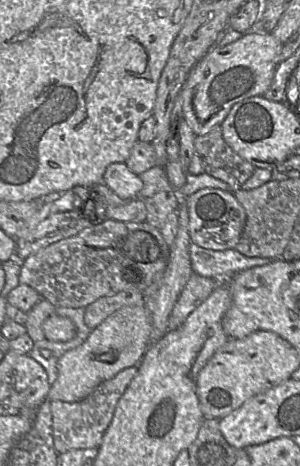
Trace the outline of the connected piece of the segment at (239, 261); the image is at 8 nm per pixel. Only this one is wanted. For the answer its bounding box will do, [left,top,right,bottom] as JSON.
[189,244,274,282]

